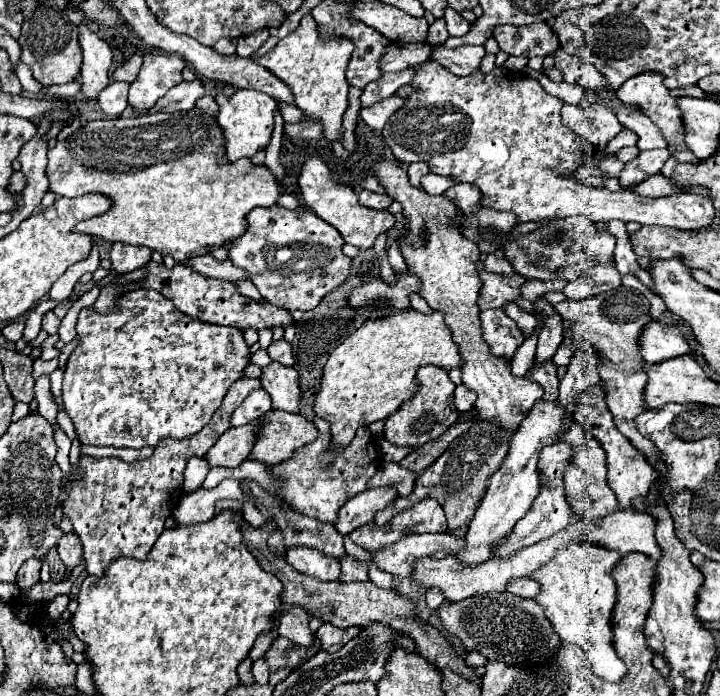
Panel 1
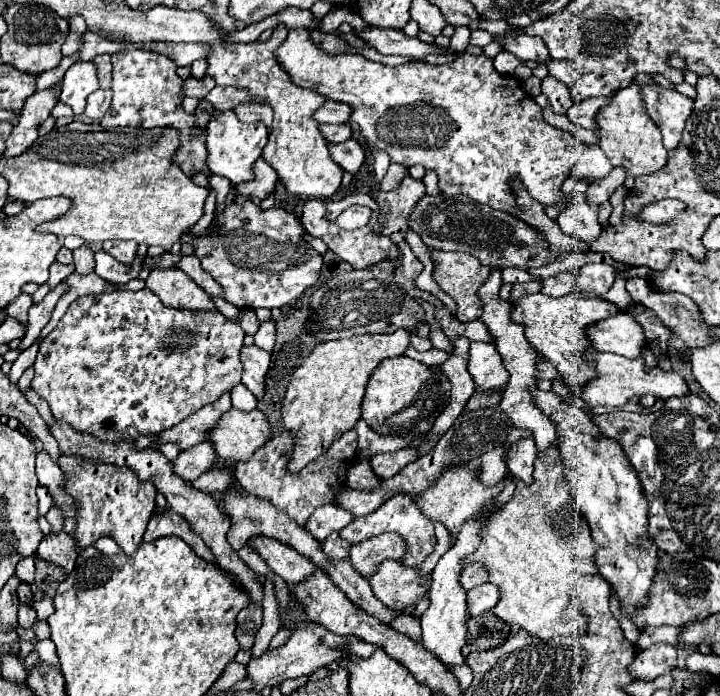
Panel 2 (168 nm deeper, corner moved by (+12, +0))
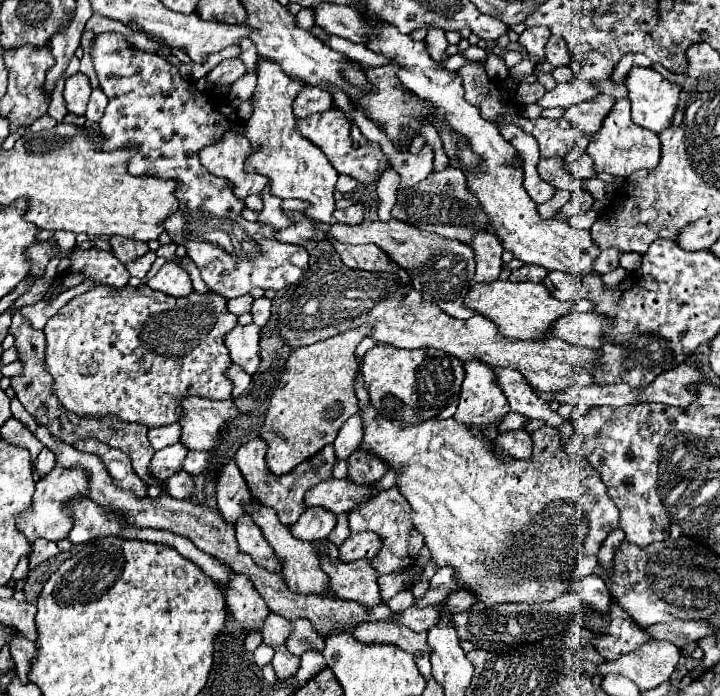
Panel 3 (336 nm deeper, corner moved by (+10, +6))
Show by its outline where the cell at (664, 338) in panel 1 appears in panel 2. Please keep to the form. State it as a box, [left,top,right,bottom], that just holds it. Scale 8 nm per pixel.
[588,312,646,358]

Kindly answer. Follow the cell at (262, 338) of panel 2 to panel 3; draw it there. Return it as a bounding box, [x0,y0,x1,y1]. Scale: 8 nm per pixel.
[250,296,270,326]

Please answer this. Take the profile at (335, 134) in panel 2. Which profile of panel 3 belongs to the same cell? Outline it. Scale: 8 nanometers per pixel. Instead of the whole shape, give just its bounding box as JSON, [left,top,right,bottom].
[296,108,390,186]

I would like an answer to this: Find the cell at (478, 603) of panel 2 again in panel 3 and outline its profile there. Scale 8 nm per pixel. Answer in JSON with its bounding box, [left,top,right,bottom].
[444,590,476,614]

